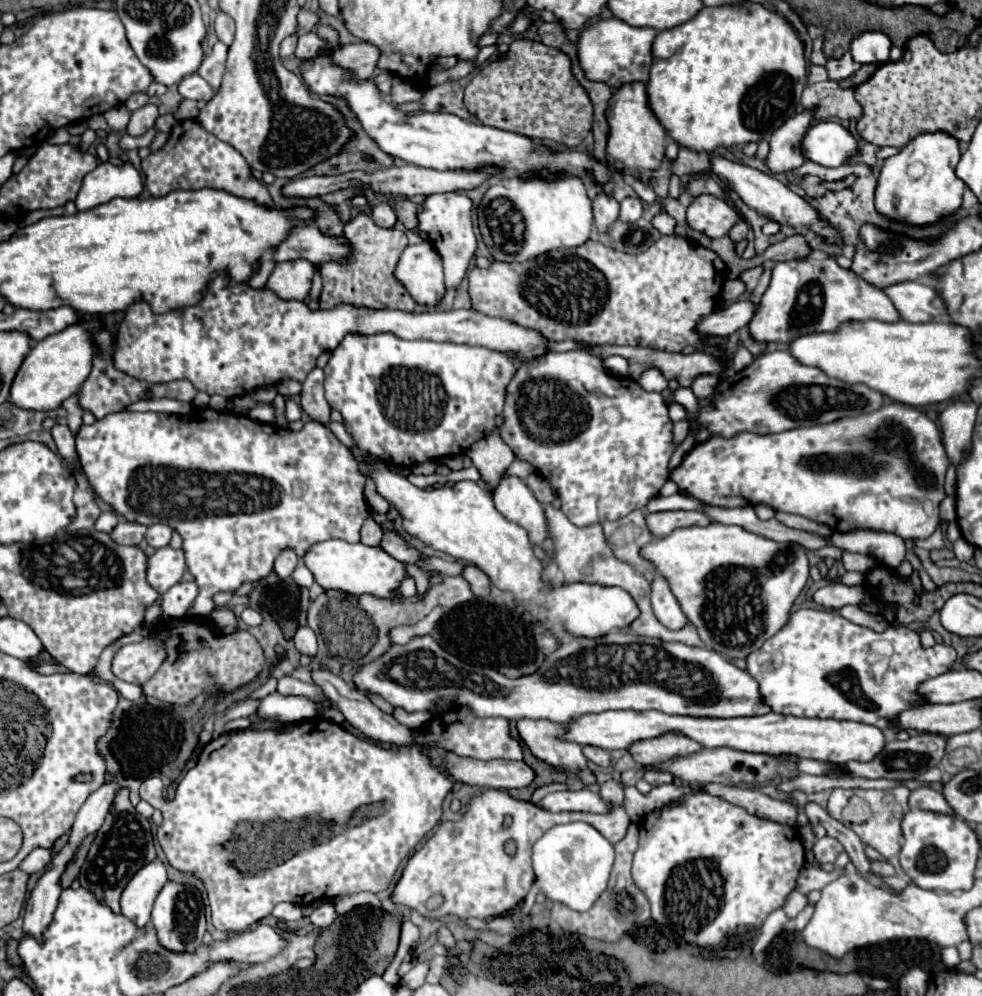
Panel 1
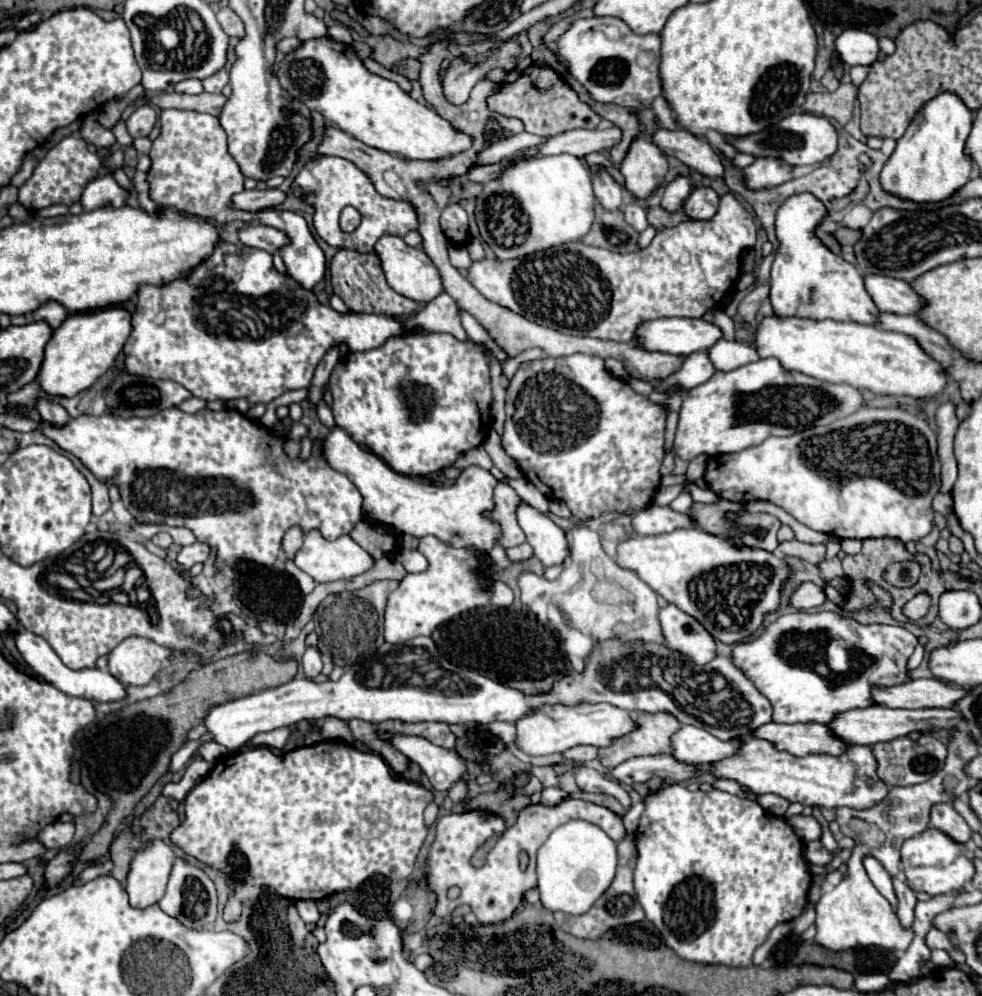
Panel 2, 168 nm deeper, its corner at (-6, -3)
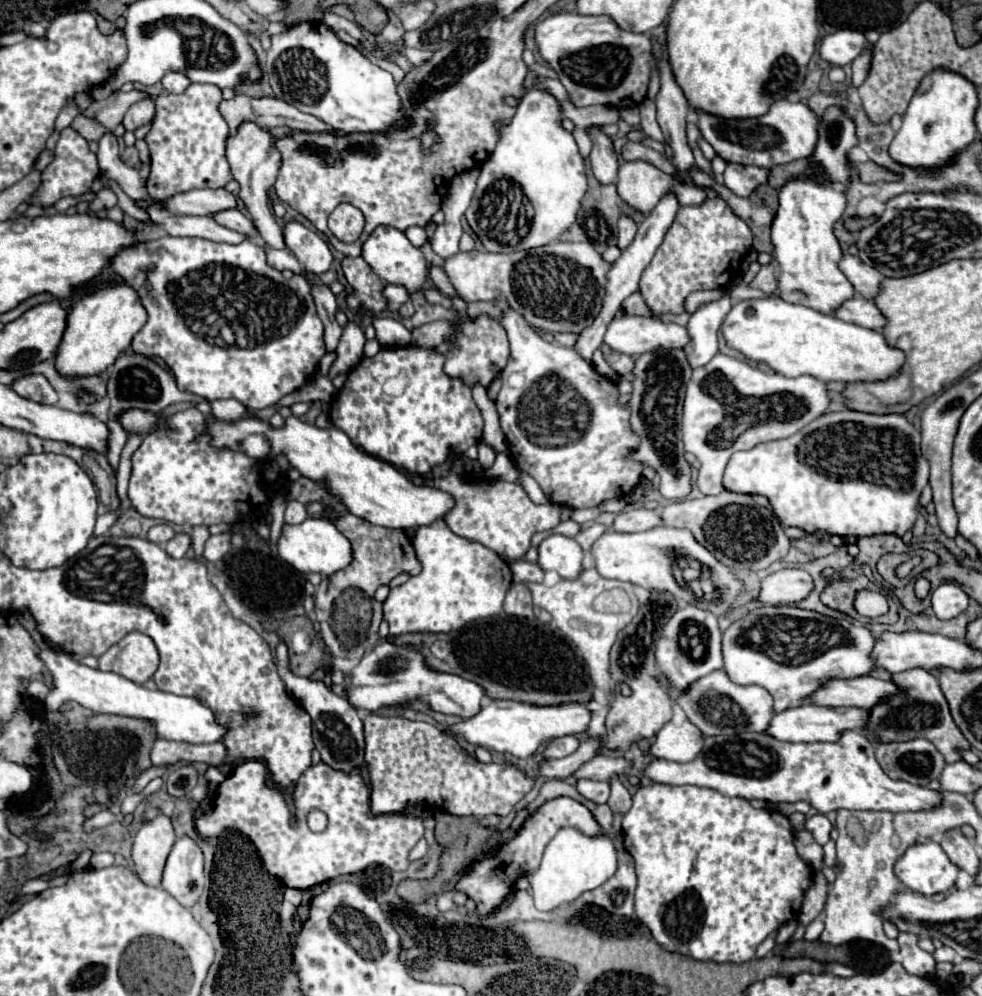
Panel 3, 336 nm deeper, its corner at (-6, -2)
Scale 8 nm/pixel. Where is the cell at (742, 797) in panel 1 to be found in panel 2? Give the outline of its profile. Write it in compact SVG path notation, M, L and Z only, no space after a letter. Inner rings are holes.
M796 814L796 816L788 816L786 822L794 828L794 832L798 834L798 838L802 842L812 842L812 840L820 838L820 824L816 822L814 816Z

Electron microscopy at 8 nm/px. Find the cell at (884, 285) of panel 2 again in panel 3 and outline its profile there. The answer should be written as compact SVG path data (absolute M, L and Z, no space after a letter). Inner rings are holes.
M844 253L838 267L848 277L848 281L854 285L856 293L860 293L862 297L872 299L880 291L880 283L884 279L882 273L878 273L874 267L862 263L860 257Z

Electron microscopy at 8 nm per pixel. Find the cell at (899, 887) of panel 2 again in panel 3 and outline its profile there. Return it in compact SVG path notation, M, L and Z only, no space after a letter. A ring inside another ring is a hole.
M900 933L898 935L900 943L900 955L902 955L902 965L908 973L932 979L934 977L934 957L918 947L918 937L910 933Z

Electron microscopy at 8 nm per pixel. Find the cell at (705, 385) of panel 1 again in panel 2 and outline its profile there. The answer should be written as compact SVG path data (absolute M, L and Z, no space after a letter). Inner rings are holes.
M694 352L686 358L688 362L682 364L682 368L670 376L670 382L678 382L682 388L694 388L702 382L708 382L712 374L716 372L712 362L708 360L706 352Z

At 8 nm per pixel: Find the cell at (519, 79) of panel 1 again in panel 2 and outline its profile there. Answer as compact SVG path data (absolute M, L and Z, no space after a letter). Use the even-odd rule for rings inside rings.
M532 64L528 66L516 82L504 82L498 86L496 94L488 96L488 108L496 114L502 114L506 118L518 118L524 124L524 130L536 136L556 136L566 130L574 128L588 128L594 130L600 122L600 116L578 98L578 94L570 88L570 84L564 82L564 78L548 68Z

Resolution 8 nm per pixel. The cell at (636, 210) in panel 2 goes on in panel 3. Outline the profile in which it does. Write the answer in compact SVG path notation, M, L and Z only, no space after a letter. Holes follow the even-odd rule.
M620 217L618 221L618 249L626 249L636 235L636 223L630 217Z

